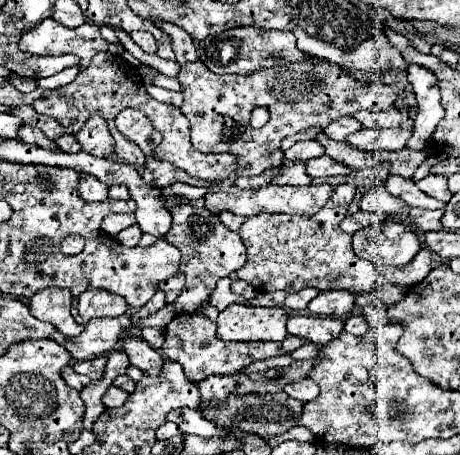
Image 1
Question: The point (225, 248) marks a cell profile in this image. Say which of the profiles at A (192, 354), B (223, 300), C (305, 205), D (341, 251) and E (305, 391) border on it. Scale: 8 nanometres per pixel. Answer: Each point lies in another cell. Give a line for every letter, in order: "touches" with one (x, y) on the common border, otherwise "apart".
A: touches (188, 312)
B: touches (214, 288)
C: touches (210, 211)
D: touches (240, 238)
E: apart

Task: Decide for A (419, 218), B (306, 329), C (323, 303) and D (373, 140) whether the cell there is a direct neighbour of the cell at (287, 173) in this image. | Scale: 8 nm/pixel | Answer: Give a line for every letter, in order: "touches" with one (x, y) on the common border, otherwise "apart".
A: apart
B: apart
C: apart
D: apart

